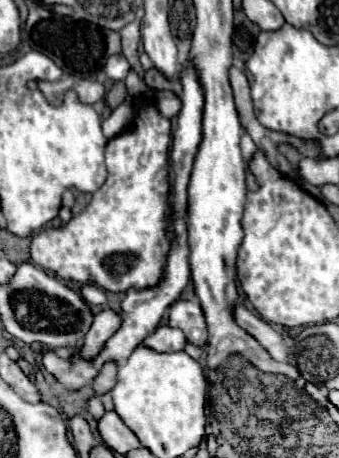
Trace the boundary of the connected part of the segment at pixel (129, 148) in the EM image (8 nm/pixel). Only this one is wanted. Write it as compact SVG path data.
M141 101L137 105L137 117L133 121L133 129L119 133L107 143L105 157L107 157L107 171L109 177L105 181L107 191L99 191L93 195L91 203L85 211L75 215L69 223L59 229L45 229L29 245L29 257L35 265L45 271L53 271L61 279L71 279L79 283L95 283L113 293L125 293L129 287L145 289L157 285L163 273L163 263L167 255L167 199L169 199L169 145L171 145L171 123L169 119L161 117L151 101Z

